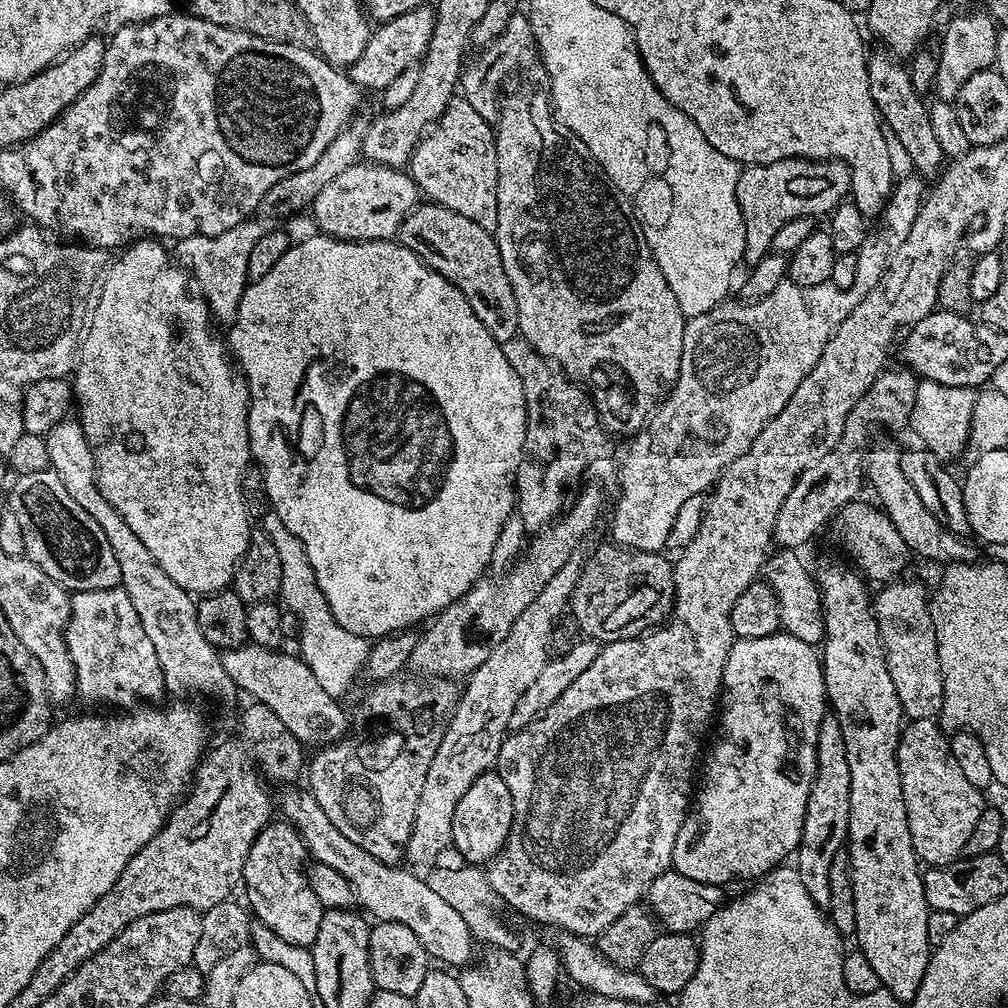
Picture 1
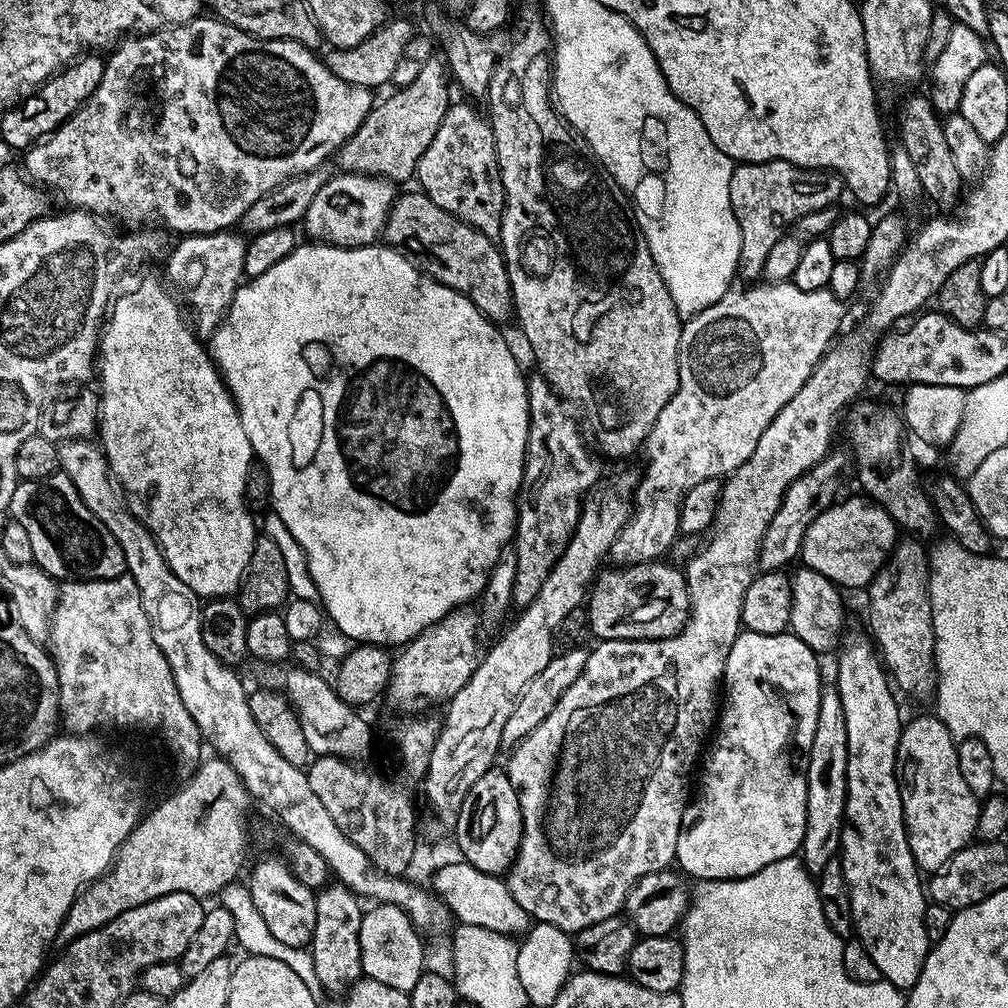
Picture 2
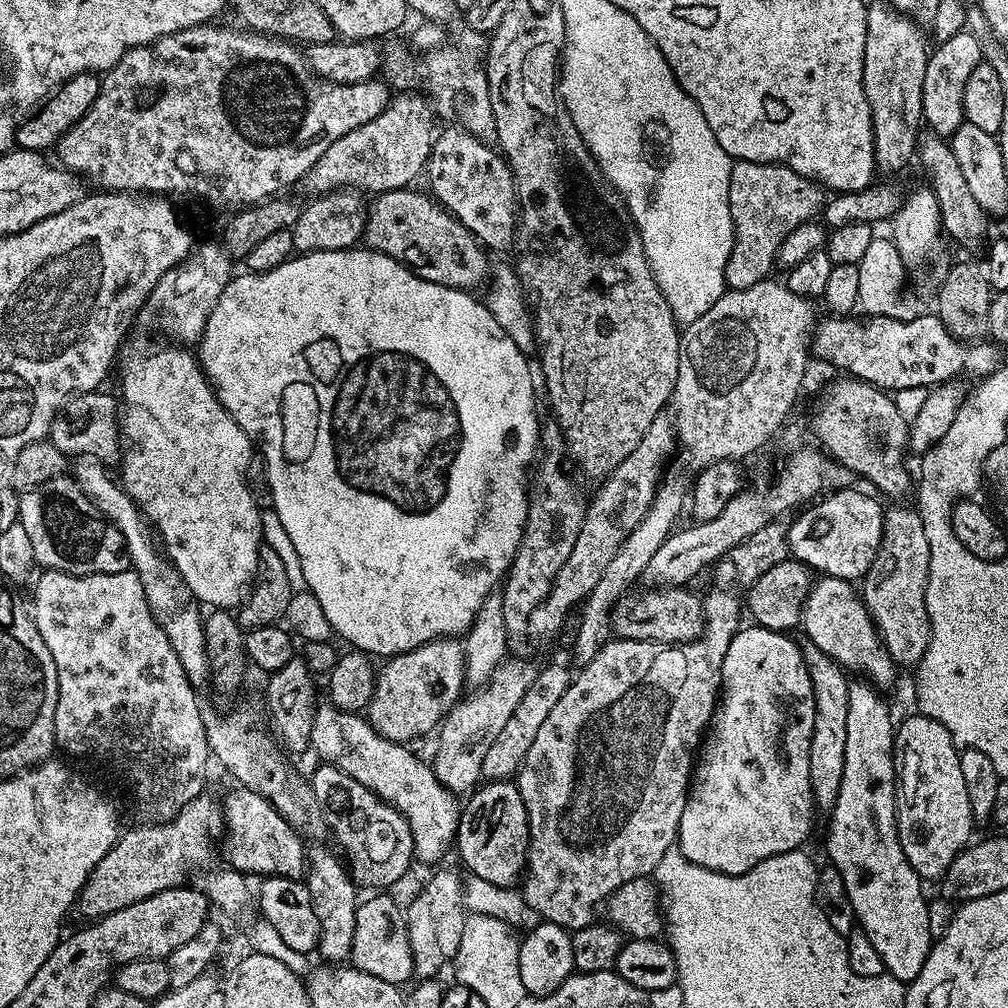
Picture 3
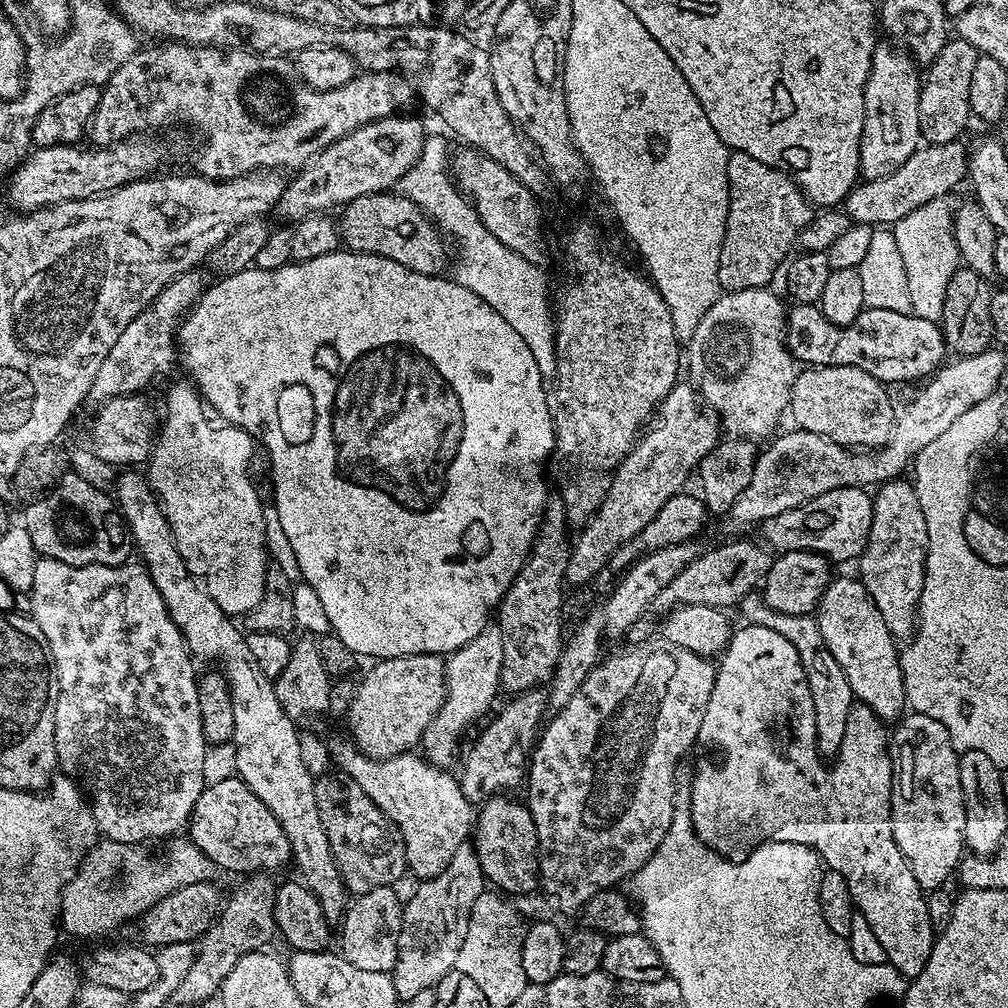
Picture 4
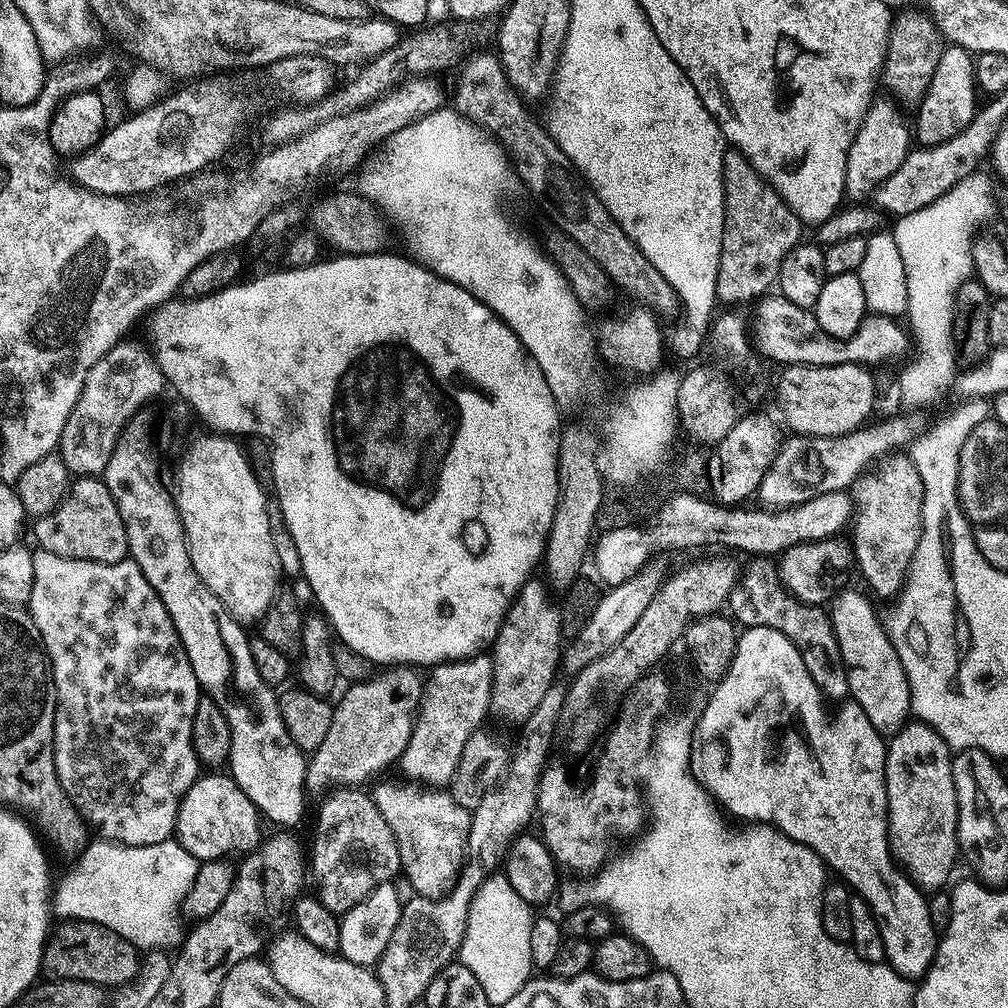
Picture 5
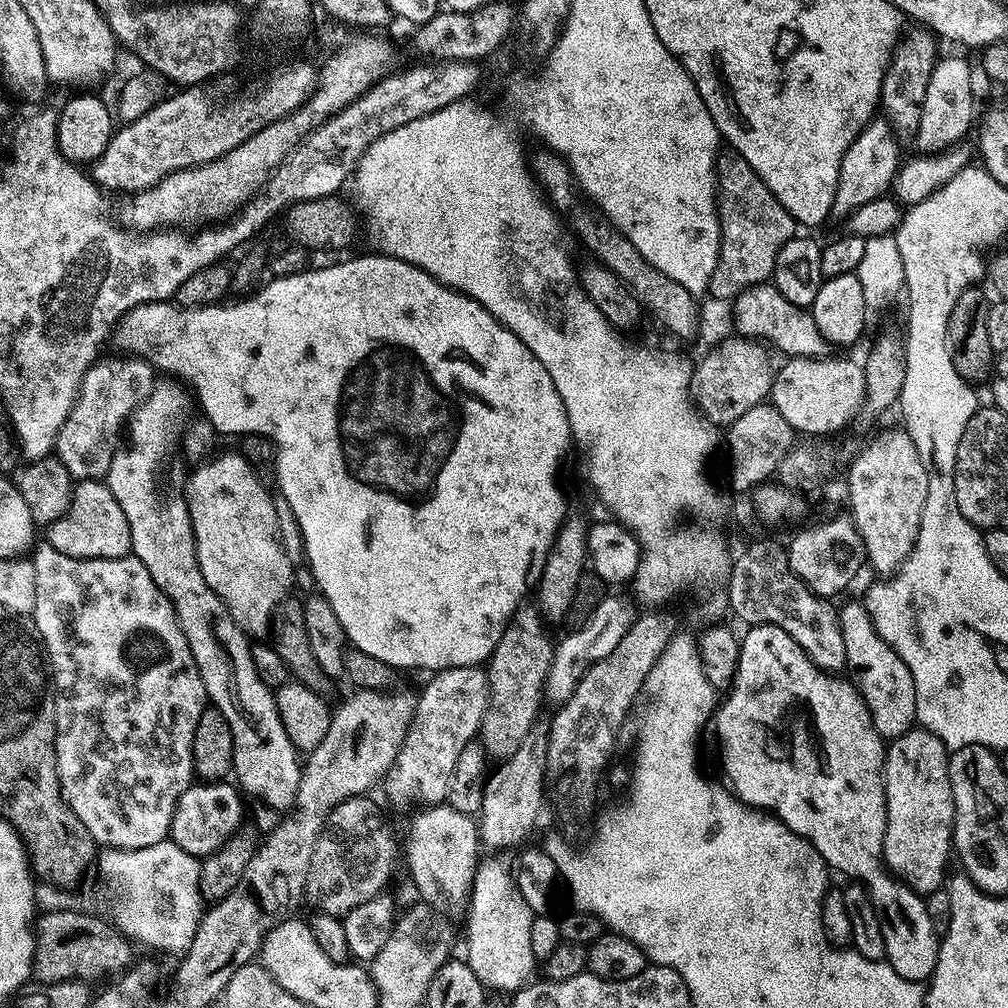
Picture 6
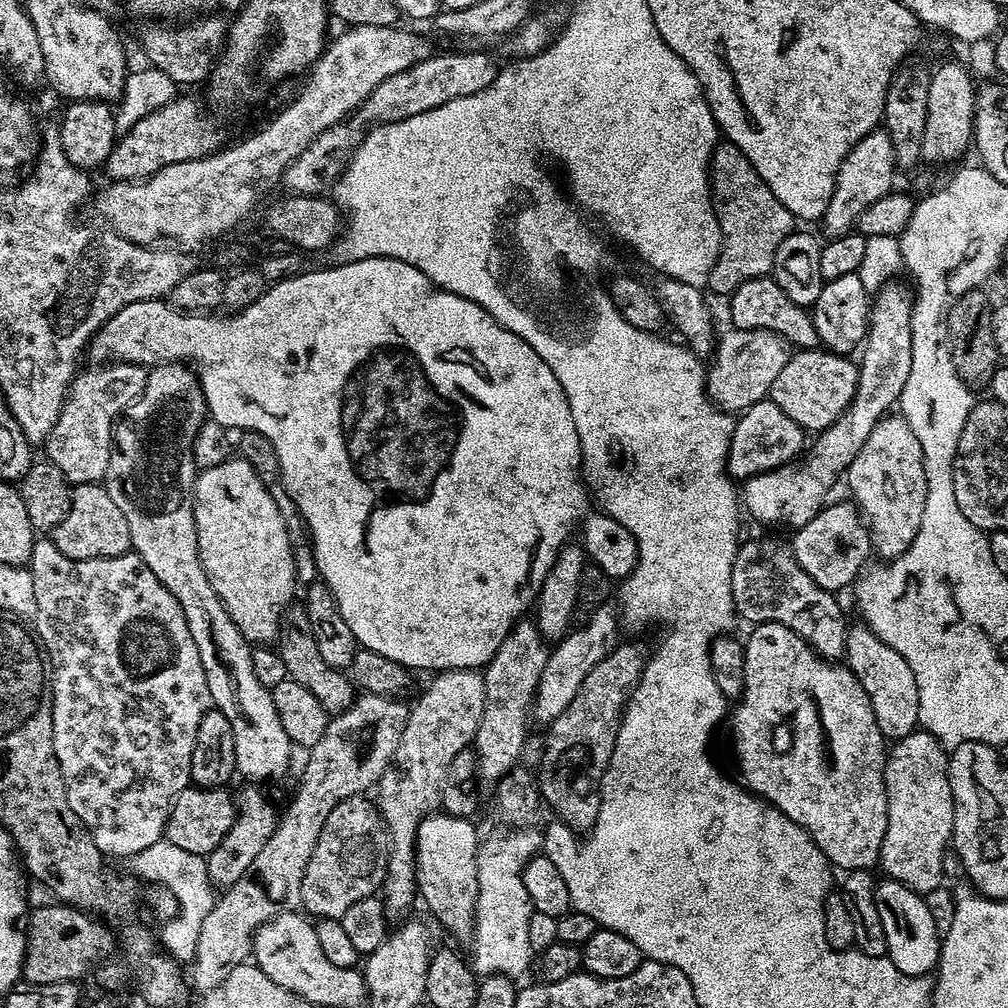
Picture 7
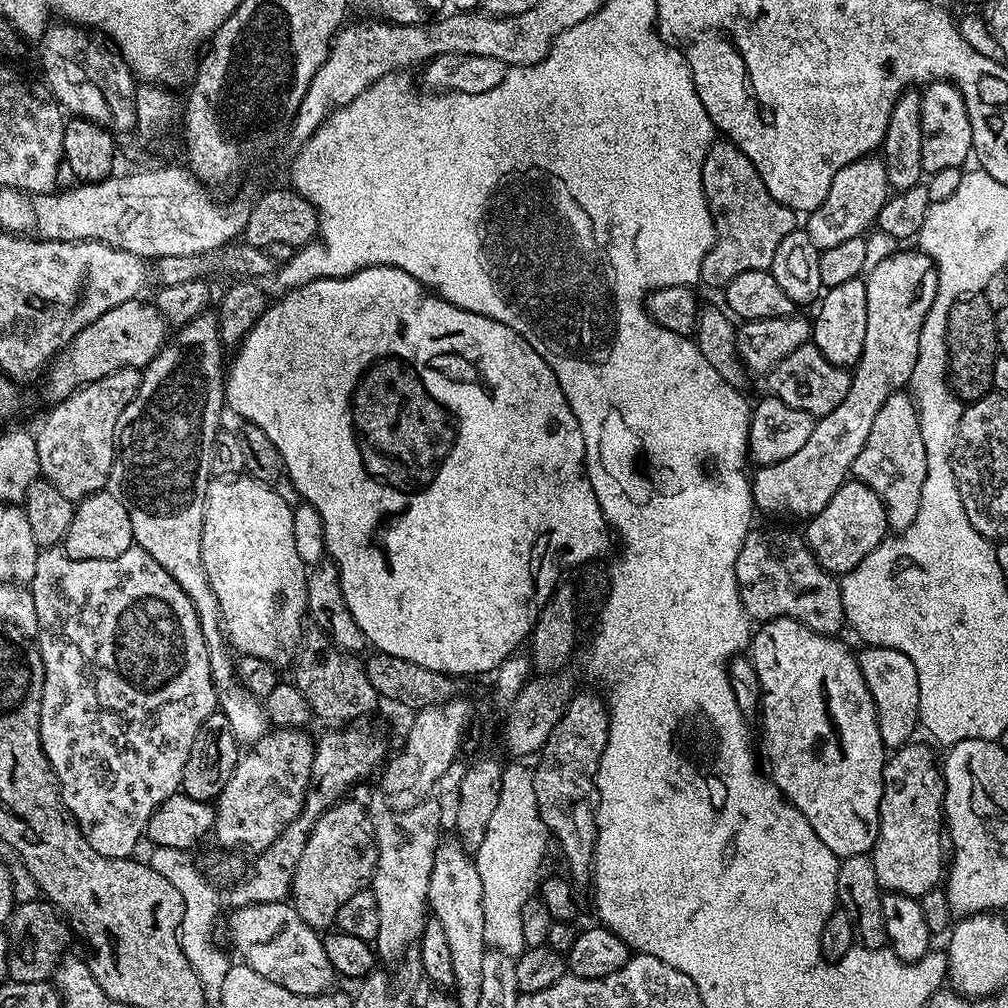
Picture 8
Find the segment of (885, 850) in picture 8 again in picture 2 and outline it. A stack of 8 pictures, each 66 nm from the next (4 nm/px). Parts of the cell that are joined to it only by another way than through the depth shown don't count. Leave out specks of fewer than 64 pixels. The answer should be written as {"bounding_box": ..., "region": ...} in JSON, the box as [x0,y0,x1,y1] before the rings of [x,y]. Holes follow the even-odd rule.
{"bounding_box":[896,714,981,873],"region":[[[934,714],[916,716],[900,729],[896,751],[900,797],[910,854],[921,873],[938,871],[958,850],[973,843],[980,817],[981,801],[966,786],[958,770],[957,741],[944,721]]]}

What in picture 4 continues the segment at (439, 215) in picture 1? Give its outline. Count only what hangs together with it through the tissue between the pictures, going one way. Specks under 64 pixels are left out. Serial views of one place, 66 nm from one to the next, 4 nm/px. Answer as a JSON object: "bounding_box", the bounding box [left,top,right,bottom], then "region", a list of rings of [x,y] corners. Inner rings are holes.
{"bounding_box":[338,191,450,275],"region":[[[391,191],[370,193],[343,205],[340,213],[344,213],[338,216],[343,247],[350,252],[390,258],[398,262],[398,266],[406,266],[406,270],[414,270],[418,274],[441,275],[448,264],[448,252],[450,256],[445,237],[418,205],[403,194],[392,195]]]}

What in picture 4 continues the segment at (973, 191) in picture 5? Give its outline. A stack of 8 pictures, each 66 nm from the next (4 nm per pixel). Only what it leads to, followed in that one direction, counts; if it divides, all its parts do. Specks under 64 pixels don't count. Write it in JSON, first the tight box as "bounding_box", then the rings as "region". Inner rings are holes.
{"bounding_box":[894,198,961,321],"region":[[[944,198],[928,201],[925,205],[919,206],[913,213],[906,214],[894,225],[899,253],[902,254],[902,260],[905,262],[907,285],[910,290],[910,302],[912,303],[911,315],[921,316],[927,320],[939,321],[944,305],[944,295],[946,294],[946,282],[950,282],[950,278],[956,273],[956,269],[961,263],[960,251],[952,233],[954,208],[953,205],[948,205],[948,202]]]}

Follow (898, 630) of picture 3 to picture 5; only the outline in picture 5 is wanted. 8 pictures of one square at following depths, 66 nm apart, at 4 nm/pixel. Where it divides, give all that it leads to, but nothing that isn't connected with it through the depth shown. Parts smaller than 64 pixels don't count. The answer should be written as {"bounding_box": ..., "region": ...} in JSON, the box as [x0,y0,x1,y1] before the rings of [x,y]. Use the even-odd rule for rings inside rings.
{"bounding_box":[850,459,924,597],"region":[[[911,459],[892,460],[879,465],[880,470],[865,473],[856,480],[854,485],[854,528],[856,533],[850,537],[854,564],[864,575],[864,580],[880,596],[894,597],[901,591],[908,579],[908,568],[912,565],[912,559],[916,553],[916,547],[920,541],[920,532],[924,529],[924,487],[922,478],[918,478],[918,470],[912,464]]]}

